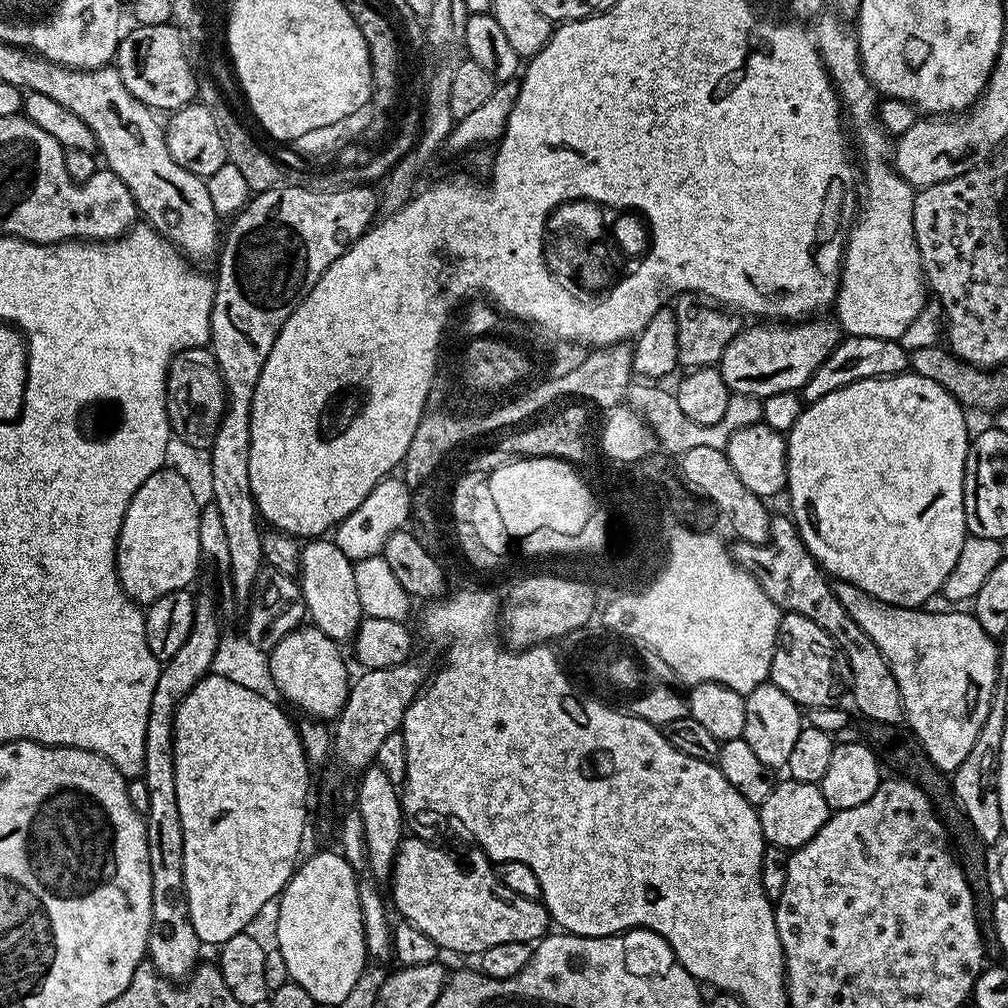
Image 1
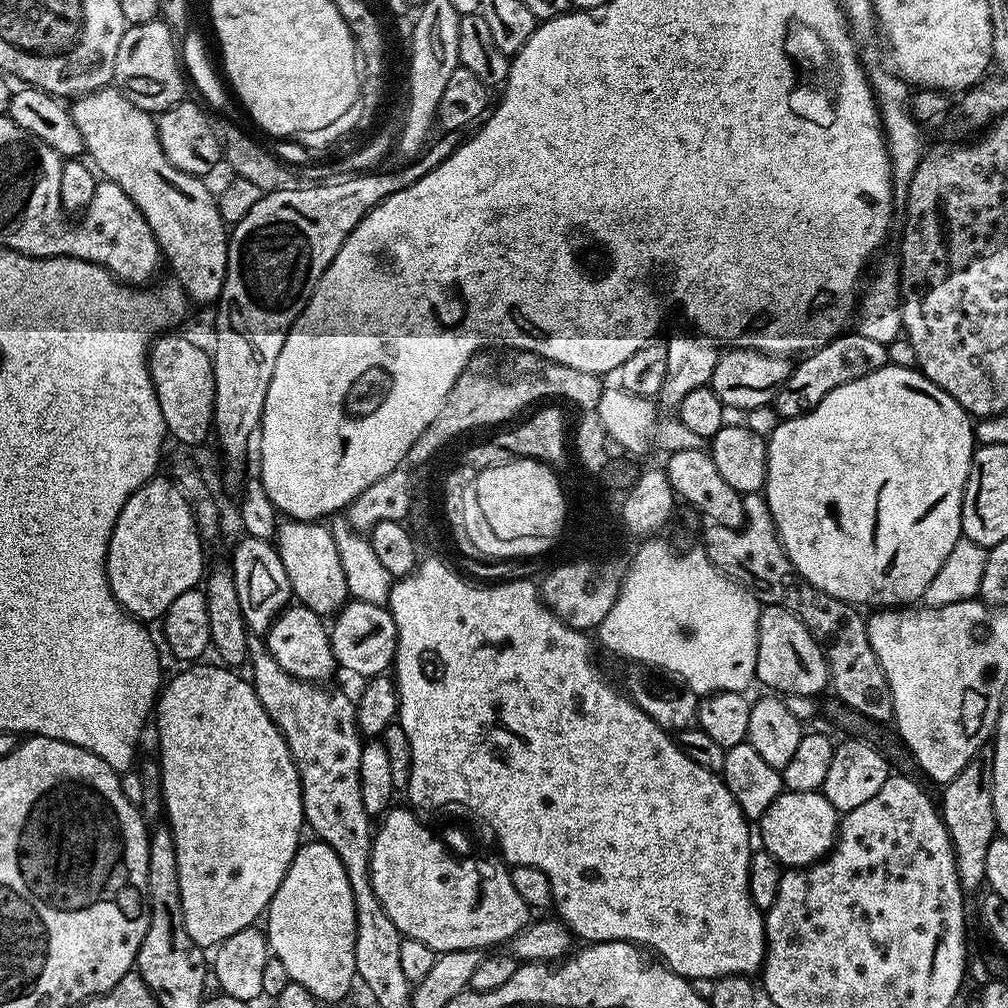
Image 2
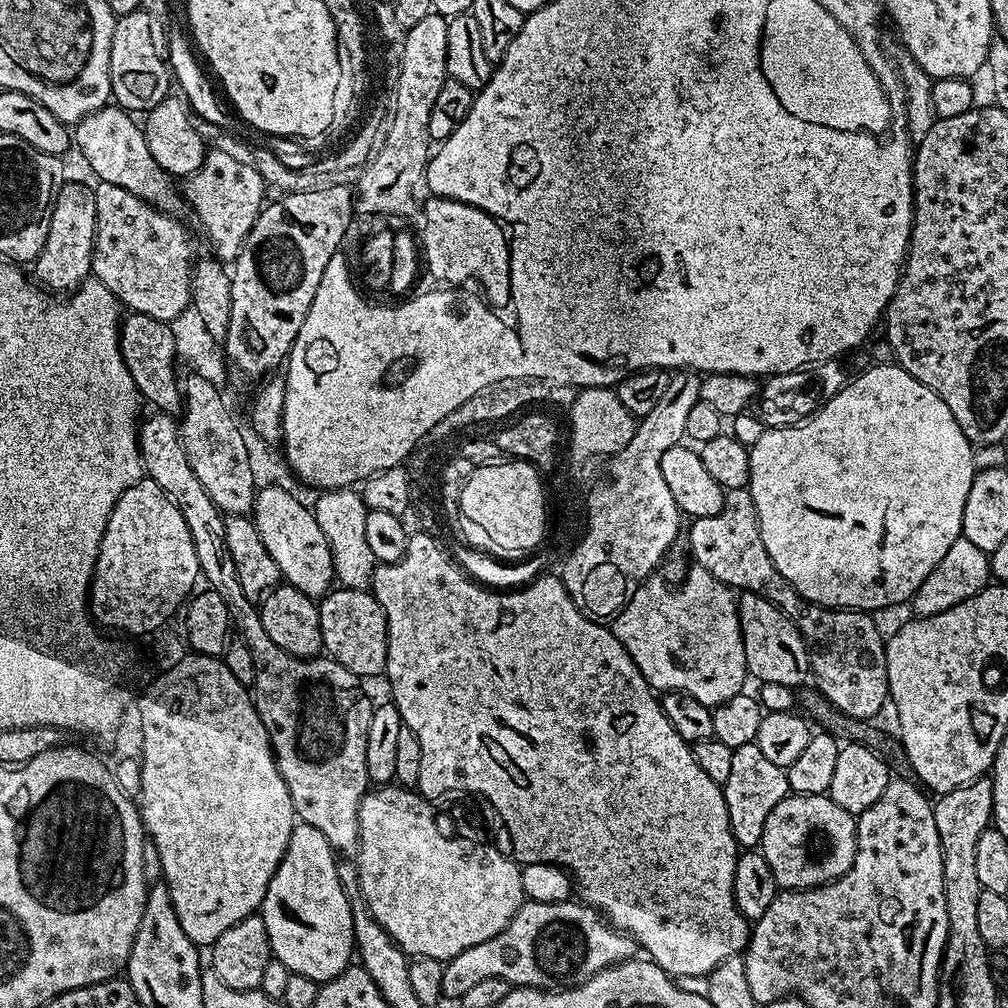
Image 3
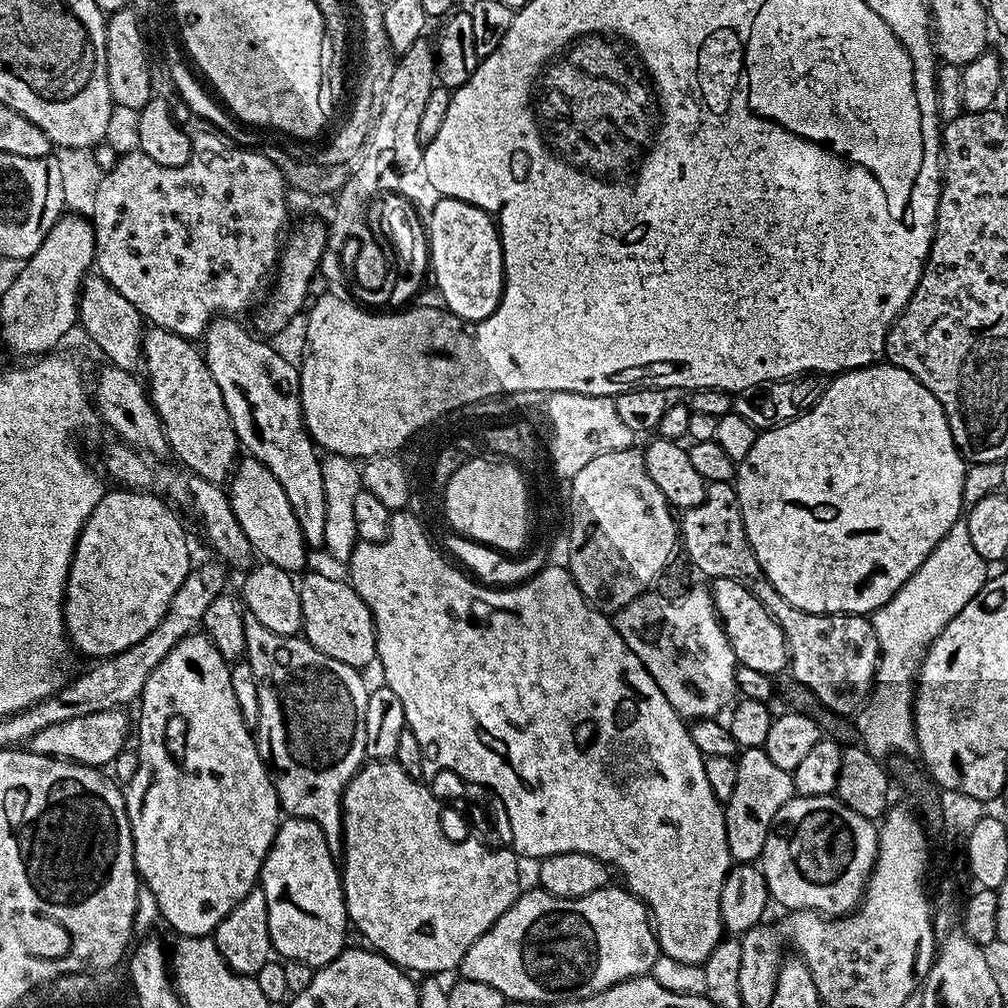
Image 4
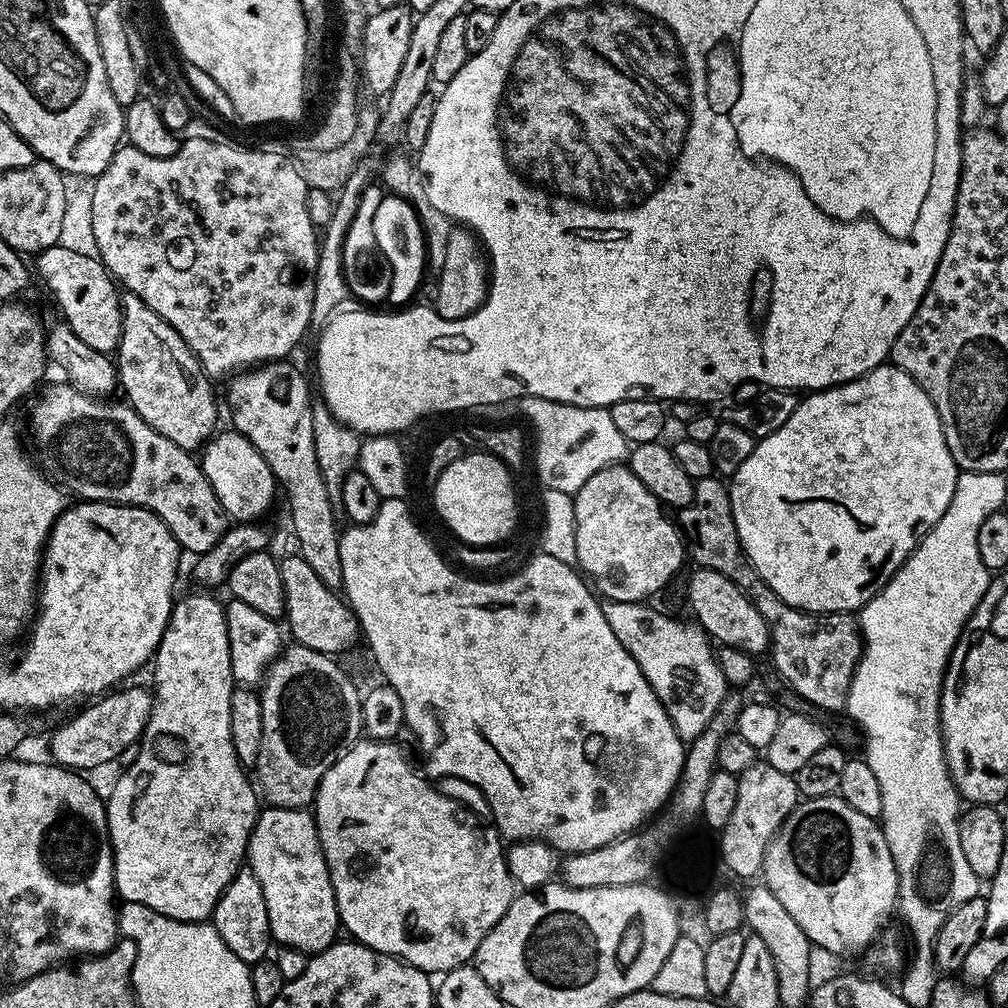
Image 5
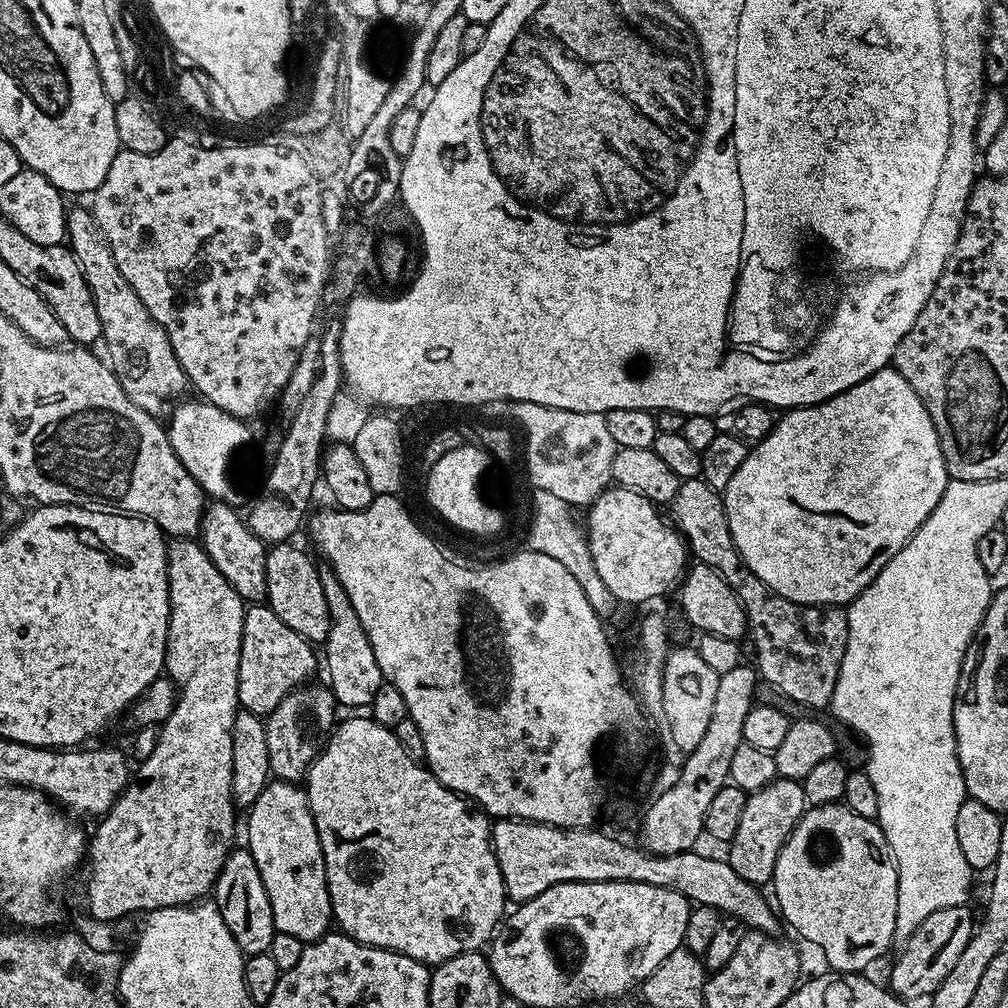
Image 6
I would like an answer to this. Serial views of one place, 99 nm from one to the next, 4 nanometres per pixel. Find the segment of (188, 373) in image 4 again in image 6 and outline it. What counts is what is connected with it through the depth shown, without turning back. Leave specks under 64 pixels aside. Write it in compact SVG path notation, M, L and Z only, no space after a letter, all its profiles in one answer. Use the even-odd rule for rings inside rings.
M76 208L67 213L66 240L98 306L98 318L102 322L100 334L103 343L108 343L107 363L122 390L126 390L137 406L153 414L159 413L160 396L180 396L184 388L189 387L188 377L172 349L166 330L152 317L150 310L146 310L142 298L134 294L134 286L122 278L122 270L118 270L118 262L114 262L114 254L105 244L95 215L89 209L87 212L84 208Z

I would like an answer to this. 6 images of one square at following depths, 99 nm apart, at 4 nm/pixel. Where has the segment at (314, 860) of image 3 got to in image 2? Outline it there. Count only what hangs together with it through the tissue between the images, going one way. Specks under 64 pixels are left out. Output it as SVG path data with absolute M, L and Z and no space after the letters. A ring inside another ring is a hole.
M301 843L268 904L266 935L271 955L286 966L289 980L306 986L317 1002L344 1000L357 979L354 962L356 915L346 870L329 844Z

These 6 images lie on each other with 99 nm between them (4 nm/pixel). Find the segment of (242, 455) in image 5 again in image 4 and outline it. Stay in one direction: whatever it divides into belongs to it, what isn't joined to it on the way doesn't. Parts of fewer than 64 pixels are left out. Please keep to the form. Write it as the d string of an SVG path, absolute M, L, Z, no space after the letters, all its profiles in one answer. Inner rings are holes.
M244 458L237 463L226 491L234 518L238 518L238 526L242 526L242 534L246 534L251 542L253 553L282 570L293 574L303 573L310 549L302 538L302 526L298 526L298 518L294 518L294 510L290 510L290 502L282 486L278 486L278 478L274 478L274 474L270 474L262 462Z

